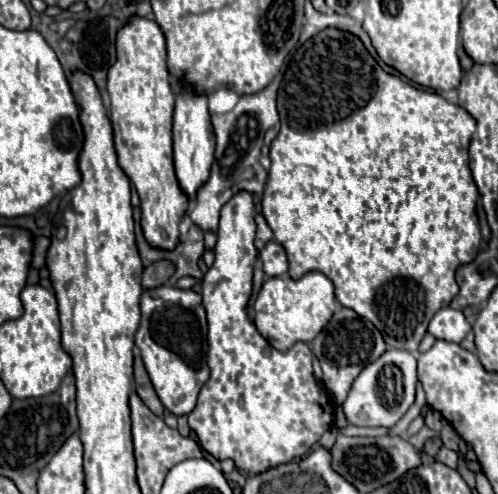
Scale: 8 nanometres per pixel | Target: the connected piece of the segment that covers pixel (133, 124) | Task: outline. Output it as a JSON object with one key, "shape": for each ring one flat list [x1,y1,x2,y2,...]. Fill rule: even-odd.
{"shape":[[131,16,117,32,117,60,107,70,111,124,119,166,129,176,141,200,141,226,149,244,173,250,179,242,179,220,189,204,173,170,171,124,175,92,167,72,165,34,155,20]]}

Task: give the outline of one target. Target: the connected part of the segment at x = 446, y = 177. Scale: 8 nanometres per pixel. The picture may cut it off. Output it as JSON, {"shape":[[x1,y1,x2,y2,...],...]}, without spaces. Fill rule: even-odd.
{"shape":[[325,28,297,48,291,62,287,64,283,82,279,86,277,110,281,116,281,132,271,144,271,170,261,206,265,220,273,230,274,240,287,252,289,276,293,280,299,280,309,270,323,272,333,282,337,300,345,308,351,308,359,316,373,322,373,326,383,334,387,346,417,352,419,342,427,334,427,324,431,322,431,316,437,310,449,306,459,292,459,286,455,284,457,266,471,262,477,248,481,246,479,218,475,212,475,206,479,203,479,191,469,170,469,140,475,130,473,116,461,106,447,102,441,94,417,90,399,80,397,76,385,74,381,66,371,58,371,54,363,48,359,38,351,36,349,32,339,32,335,28]]}

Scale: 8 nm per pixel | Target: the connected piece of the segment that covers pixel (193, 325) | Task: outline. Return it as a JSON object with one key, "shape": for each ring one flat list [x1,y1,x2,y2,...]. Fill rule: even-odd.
{"shape":[[159,286,153,292,145,290,141,296,141,314,135,344,141,350,155,392,171,414,187,416,195,410,199,390,211,376,207,364,207,316,201,294,173,286]]}

